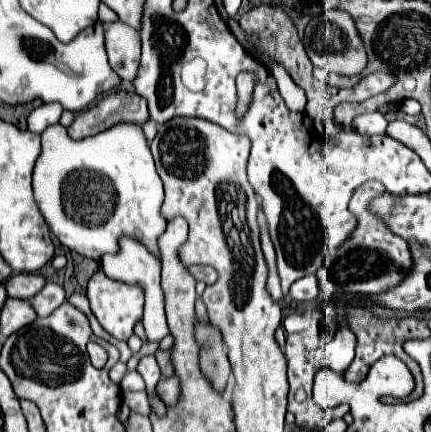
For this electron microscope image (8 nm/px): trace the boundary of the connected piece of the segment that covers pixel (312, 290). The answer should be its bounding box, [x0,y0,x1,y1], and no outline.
[289,274,319,302]

